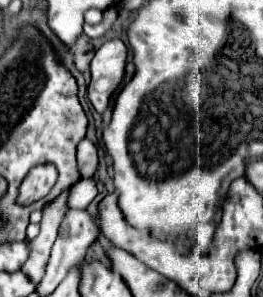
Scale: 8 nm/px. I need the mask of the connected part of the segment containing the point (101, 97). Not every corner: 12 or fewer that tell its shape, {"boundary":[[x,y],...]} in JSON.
{"boundary":[[106,40],[90,64],[88,98],[102,114],[122,82],[126,46]]}

